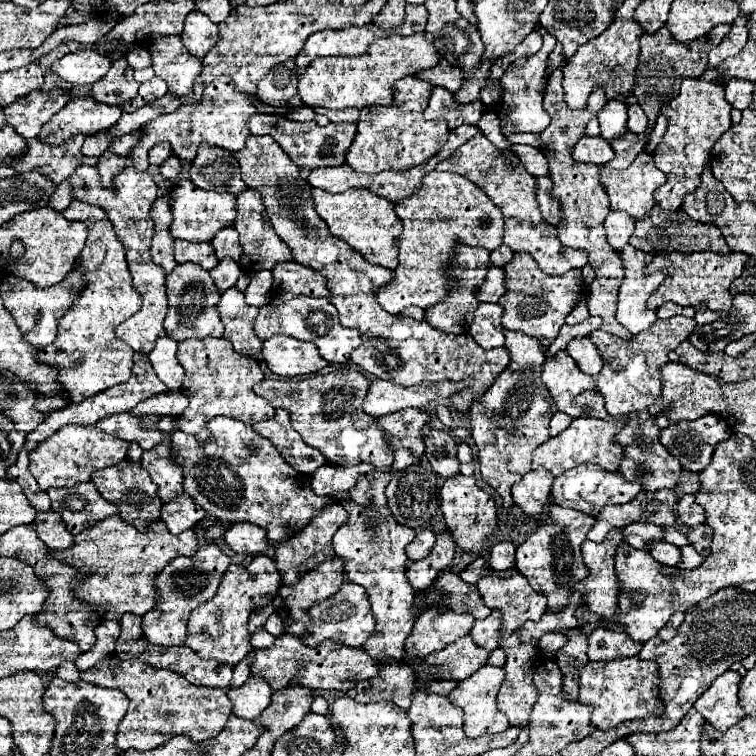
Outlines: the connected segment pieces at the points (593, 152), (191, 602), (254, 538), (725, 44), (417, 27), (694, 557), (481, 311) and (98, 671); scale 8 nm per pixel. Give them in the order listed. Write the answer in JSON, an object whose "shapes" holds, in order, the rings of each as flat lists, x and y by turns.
{"shapes":[[[583,136,573,148,573,158,577,162,593,162,603,166,613,160,613,148,601,136]],[[201,544,193,556,177,556,169,562,157,576,157,590,161,590,161,606,143,616,143,634,149,642,157,646,181,646,187,640,187,622,191,612,213,598,231,558,219,550,215,544]],[[237,522,237,524,229,526,229,530,225,534,225,542,237,554,261,554,271,546,265,530,249,524,249,522]],[[737,16,733,22,731,32,709,52,709,66,717,66,719,62,723,62,729,56,735,56,737,52,741,52,747,44,747,20,743,16]],[[407,4,405,22,403,22,403,26,399,26,397,30,393,30,393,34,409,36,409,34,415,34,415,32,425,30,425,24,427,24,427,10,425,10,425,6]],[[683,546,681,554,683,554,683,558,681,558,681,562,677,566,683,568,683,570,695,570,695,568,699,568,703,564,703,556,697,554,697,550,693,546]],[[481,304,475,310,475,320,469,326,469,334,481,344,481,348,501,348,505,346,503,334,503,308,499,304]],[[109,656,105,662,93,666,93,670,81,672,81,680,101,688,117,688,129,698,129,710,117,728,115,744,119,750,151,750,179,734,189,736,195,742,203,742,217,736,225,728,231,714,231,702,225,690,195,686,179,672,153,668,139,660,123,662]]]}

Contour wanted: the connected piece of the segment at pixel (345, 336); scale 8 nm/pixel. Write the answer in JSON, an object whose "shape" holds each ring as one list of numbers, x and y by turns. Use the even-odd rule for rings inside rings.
{"shape":[[297,296,287,302,269,302,263,308,259,308,259,316,257,316,253,328,261,340,271,338,275,334,287,334,297,340,313,342,313,344,317,344,321,356,331,364,347,362,349,354,361,344,361,336,357,334,357,330,343,328,337,322,337,310,333,310,333,304,327,298]]}

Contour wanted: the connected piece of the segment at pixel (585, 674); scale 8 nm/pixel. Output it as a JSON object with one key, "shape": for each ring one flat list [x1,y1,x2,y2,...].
{"shape":[[637,656,613,662,587,662,579,678,579,702,593,706,591,722,599,730,609,730,619,722,645,718,647,714,663,714,663,706,657,698,657,664,653,662,643,662]]}

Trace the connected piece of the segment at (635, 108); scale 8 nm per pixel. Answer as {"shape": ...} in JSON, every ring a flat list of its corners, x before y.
{"shape":[[633,102,633,104,629,104,629,124,627,124,627,128,633,132,633,134,639,134,639,136,643,136,645,132,647,132,647,128,649,128,649,120,647,120,647,116,645,116,645,112,641,110,641,106,637,104,637,102]]}

